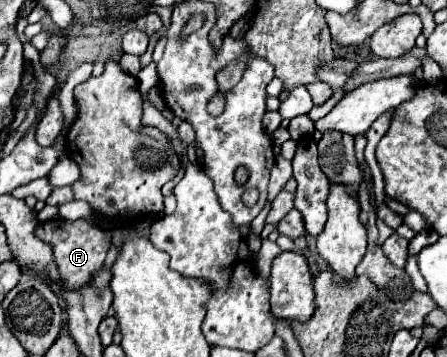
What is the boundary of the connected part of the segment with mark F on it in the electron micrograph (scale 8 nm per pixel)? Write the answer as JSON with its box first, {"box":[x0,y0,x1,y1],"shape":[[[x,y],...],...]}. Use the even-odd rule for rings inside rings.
{"box":[34,217,110,295],"shape":[[[62,217],[44,221],[36,227],[34,235],[38,235],[38,239],[42,239],[44,243],[50,243],[52,253],[54,253],[54,263],[58,267],[58,275],[60,275],[60,283],[52,283],[50,287],[56,291],[56,295],[60,295],[62,289],[66,291],[80,291],[82,285],[90,285],[92,283],[92,275],[96,271],[102,269],[104,265],[104,257],[110,249],[110,231],[100,229],[98,225],[94,225],[90,219],[76,219],[76,221],[66,221]]]}

